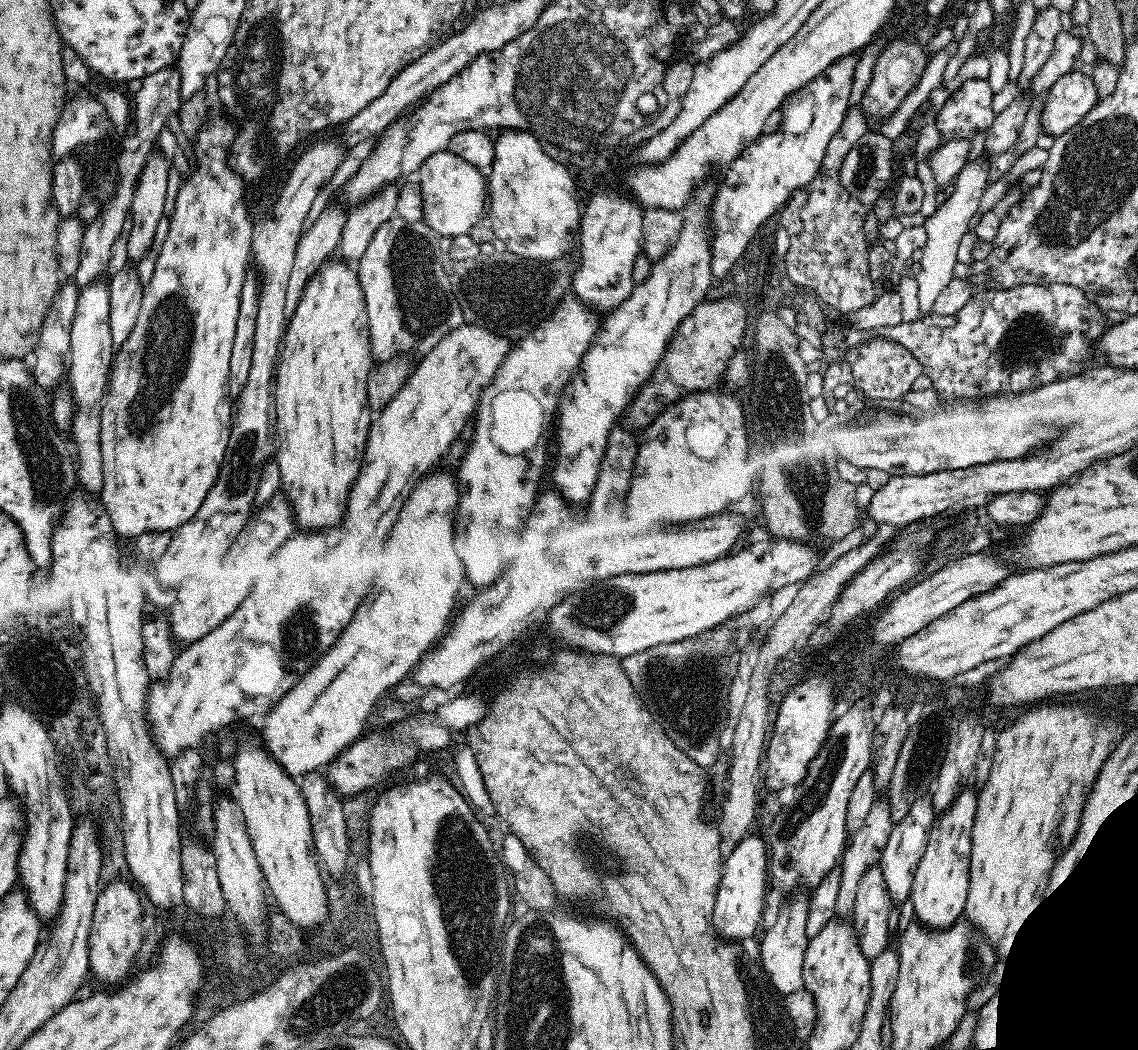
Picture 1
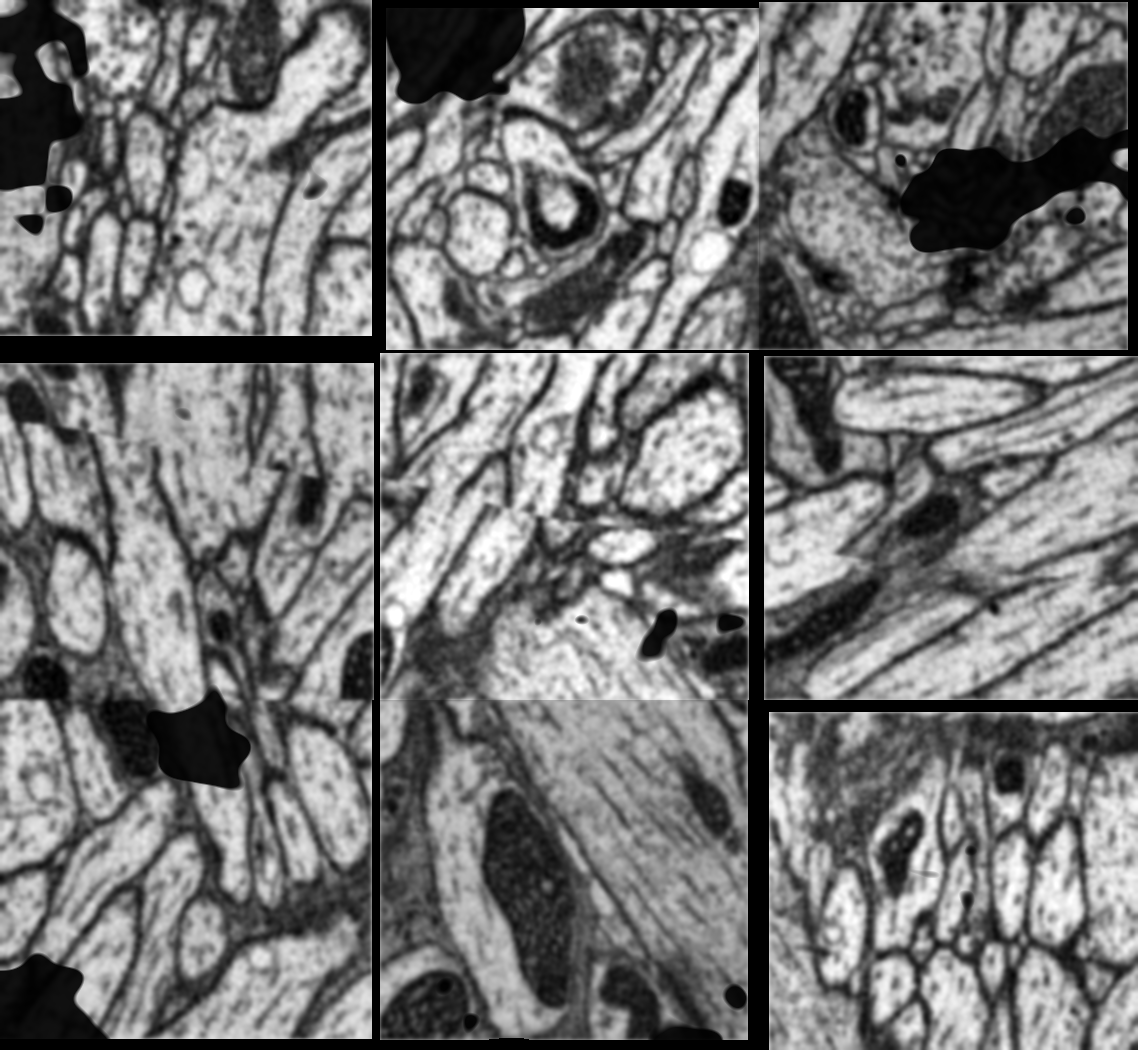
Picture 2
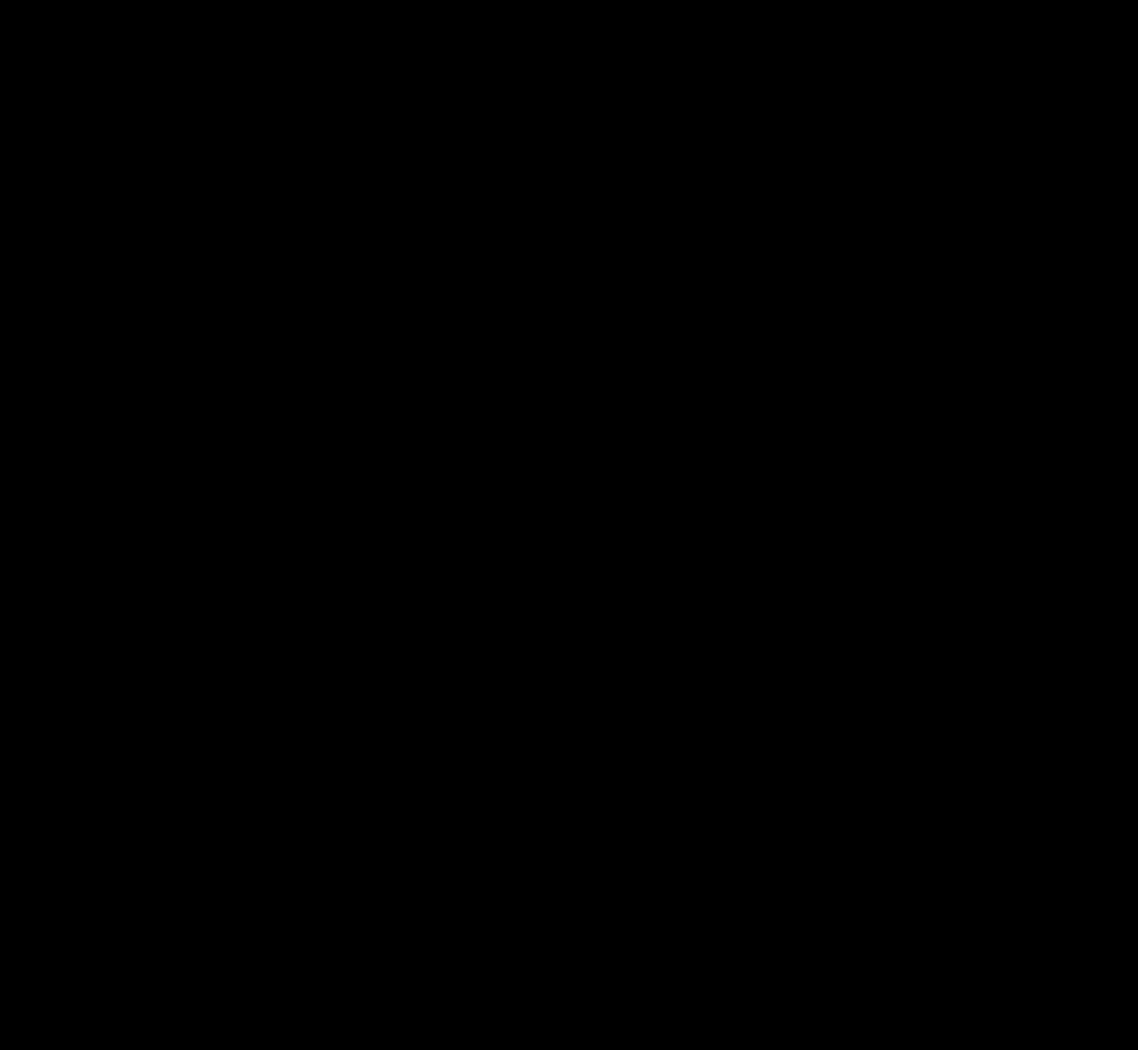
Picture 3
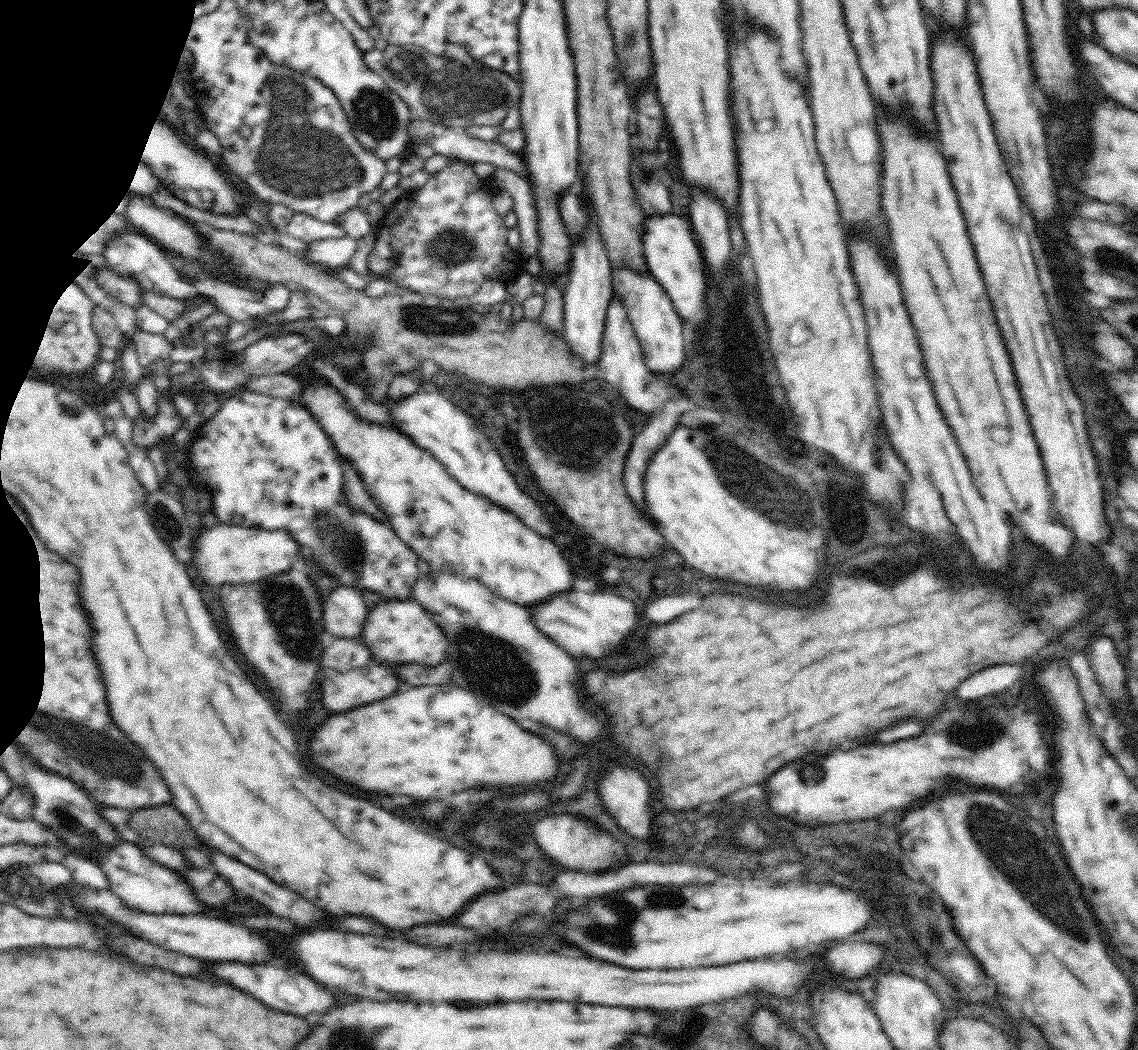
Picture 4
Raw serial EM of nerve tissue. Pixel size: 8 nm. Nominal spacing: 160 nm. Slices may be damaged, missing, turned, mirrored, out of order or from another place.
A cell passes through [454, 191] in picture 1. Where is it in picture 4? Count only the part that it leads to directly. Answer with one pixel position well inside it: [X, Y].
[399, 631]

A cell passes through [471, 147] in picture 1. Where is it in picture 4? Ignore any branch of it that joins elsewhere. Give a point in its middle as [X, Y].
[345, 616]

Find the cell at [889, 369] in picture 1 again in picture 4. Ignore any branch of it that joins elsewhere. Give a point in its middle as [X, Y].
[445, 239]

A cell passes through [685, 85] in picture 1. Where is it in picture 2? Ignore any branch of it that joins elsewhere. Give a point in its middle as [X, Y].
[613, 181]

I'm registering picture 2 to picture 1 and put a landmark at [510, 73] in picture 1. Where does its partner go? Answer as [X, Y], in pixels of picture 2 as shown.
[526, 84]

